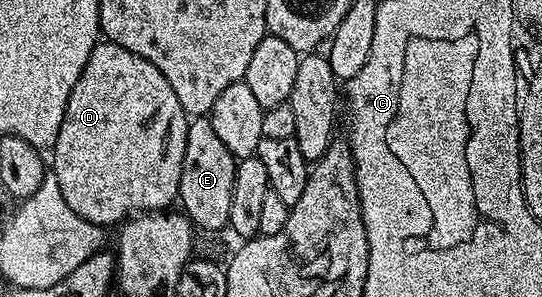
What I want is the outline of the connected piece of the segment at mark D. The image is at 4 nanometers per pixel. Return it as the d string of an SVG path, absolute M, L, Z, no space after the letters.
M98 41L95 49L91 49L91 57L87 57L87 65L83 65L83 73L79 73L79 81L75 81L75 89L71 89L71 97L63 113L63 125L59 125L57 140L51 149L51 173L59 181L59 189L63 189L63 201L67 201L67 205L71 205L71 209L75 209L79 217L102 229L108 228L108 223L120 225L135 215L172 208L179 193L179 173L183 173L183 149L187 149L189 120L190 116L186 115L183 105L179 105L179 97L175 97L175 89L167 85L167 77L163 77L163 73L159 73L159 69L155 69L151 61L114 43Z

